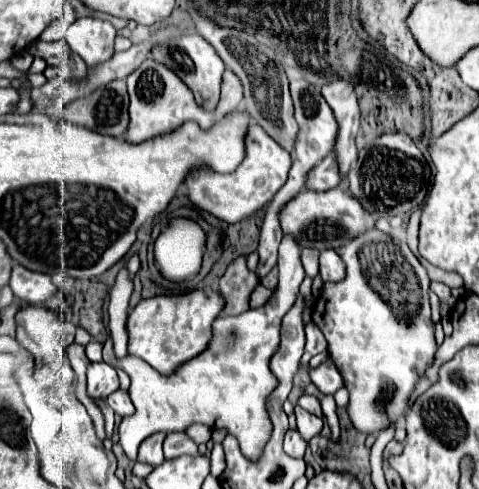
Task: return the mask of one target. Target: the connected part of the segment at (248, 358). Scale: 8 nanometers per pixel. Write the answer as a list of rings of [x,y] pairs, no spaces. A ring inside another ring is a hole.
[[[284,236],[278,252],[278,286],[272,298],[268,300],[276,302],[276,308],[264,304],[238,316],[220,314],[212,324],[212,338],[208,348],[200,352],[194,360],[182,364],[170,376],[162,376],[140,358],[114,356],[108,328],[107,308],[110,298],[109,295],[106,296],[103,308],[106,341],[102,348],[102,356],[114,368],[122,368],[132,380],[128,394],[136,412],[132,416],[122,418],[118,426],[120,444],[130,460],[136,460],[138,448],[148,436],[156,432],[186,432],[186,428],[192,424],[204,424],[210,430],[228,430],[228,434],[232,434],[238,440],[244,456],[252,462],[260,460],[264,446],[270,440],[272,428],[270,418],[266,416],[266,400],[270,392],[278,386],[278,378],[270,370],[270,358],[278,352],[282,318],[294,306],[304,276],[306,274],[300,262],[300,248],[292,240],[292,236]]]

